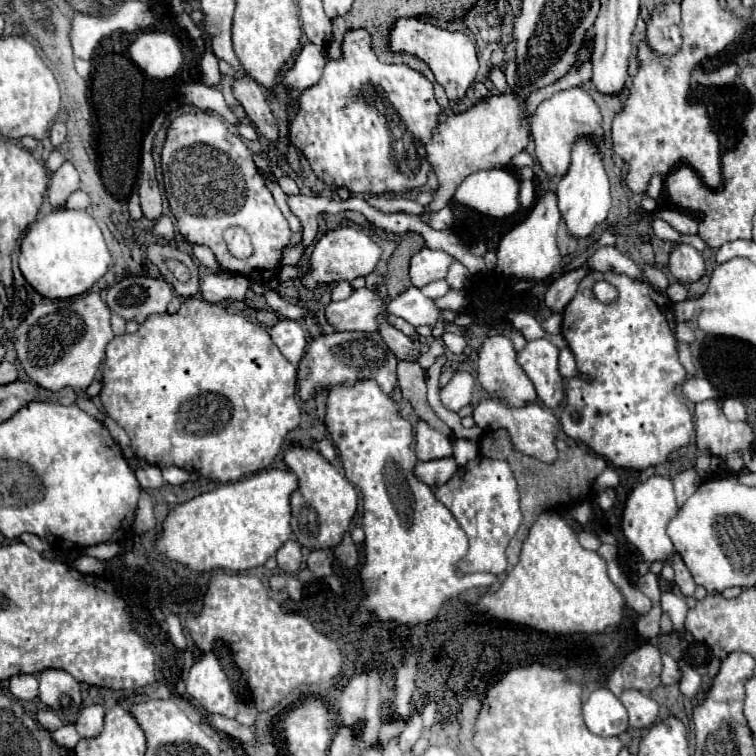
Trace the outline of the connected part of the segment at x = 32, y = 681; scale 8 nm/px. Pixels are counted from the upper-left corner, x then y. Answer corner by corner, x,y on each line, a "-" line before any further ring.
15,675
9,681
9,691
13,693
13,697
17,697
21,701
35,699
39,695
37,677
35,675

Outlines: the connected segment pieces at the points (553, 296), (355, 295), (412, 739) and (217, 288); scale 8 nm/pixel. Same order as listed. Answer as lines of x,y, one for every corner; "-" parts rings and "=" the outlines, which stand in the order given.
577,269
577,271
569,271
569,273
561,275
559,279
555,279
549,285
547,293
545,293
545,305
547,305
547,309
553,311
553,313
563,313
565,305
573,299
579,281
585,275
587,275
585,269
=
355,289
347,299
335,301
327,307
327,321
337,331
363,331
379,329
379,315
383,313
381,297
371,289
=
423,709
418,710
410,718
409,724
404,732
400,735
399,745
404,750
412,749
413,745
421,737
422,733
422,713
=
209,273
201,281
201,295
209,303
219,303
223,299
245,299
245,293
249,289
249,281
241,275
219,275

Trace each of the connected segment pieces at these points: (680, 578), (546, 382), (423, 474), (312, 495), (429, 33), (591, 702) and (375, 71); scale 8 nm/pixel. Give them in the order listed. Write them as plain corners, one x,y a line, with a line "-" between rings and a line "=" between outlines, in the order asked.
675,553
673,557
673,569
675,569
675,585
679,587
679,591
685,595
685,597
691,597
693,591
695,591
695,581
691,577
691,573
687,571
685,563
681,561
681,557
=
549,339
529,341
517,361
537,389
539,401
553,409
563,399
563,379
557,371
559,349
=
445,457
445,459
427,461
427,463
417,463
415,475
423,483
427,483
431,487
437,487
437,485
447,483
447,479
451,479
457,469
459,469
459,465
455,463
455,457
=
291,447
285,453
285,463
299,477
299,489
291,497
291,529
295,539
309,551
337,547
357,511
355,487
321,453
313,449
=
421,17
397,19
387,33
387,41
389,41
389,49
393,53
409,53
409,55
425,61
429,65
429,69
433,71
435,81
441,83
443,89
447,91
449,99
461,99
465,95
465,91
471,87
471,83
479,71
475,45
463,31
441,29
=
599,687
587,697
583,717
585,725
595,735
611,737
627,731
627,709
607,687
=
355,29
355,31
347,31
347,35
343,37
343,57
339,61
327,61
325,69
323,69
323,75
319,79
317,85
305,89
301,93
301,97
297,99
297,105
299,105
299,111
295,115
295,119
291,121
289,125
289,137
291,137
291,143
307,157
311,169
315,171
315,175
325,181
327,185
341,185
341,187
347,187
349,191
353,193
363,193
363,195
383,195
383,193
407,193
407,191
413,191
413,189
419,189
427,183
427,173
429,173
429,163
425,159
425,143
431,139
431,133
433,129
437,127
437,115
441,111
441,107
437,105
435,97
433,97
433,85
431,81
427,81
419,71
407,67
407,65
385,65
381,63
373,51
371,51
371,39
369,39
369,33
363,31
363,29

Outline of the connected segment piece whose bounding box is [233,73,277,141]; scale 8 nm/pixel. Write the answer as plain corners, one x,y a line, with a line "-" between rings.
239,73
233,81
233,95
243,105
257,131
269,141
277,141
277,121
269,111
263,87
247,73

